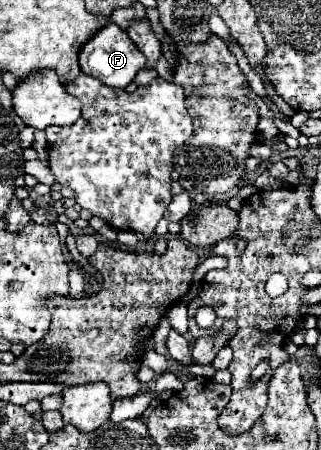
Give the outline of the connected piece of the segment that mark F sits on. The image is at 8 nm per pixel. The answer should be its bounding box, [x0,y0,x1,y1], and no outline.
[78,22,144,88]

